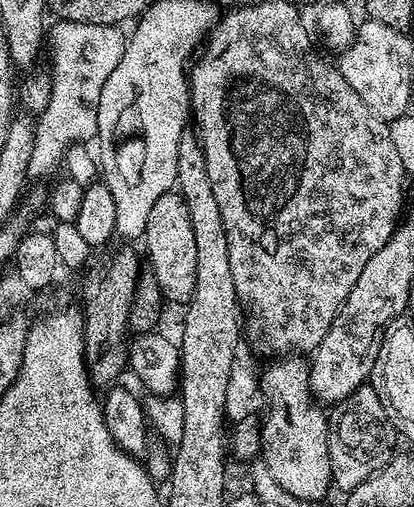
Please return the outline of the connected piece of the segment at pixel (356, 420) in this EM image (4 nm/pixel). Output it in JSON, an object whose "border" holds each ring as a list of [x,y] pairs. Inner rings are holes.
{"border":[[[370,383],[362,384],[347,398],[330,406],[327,438],[334,488],[350,491],[357,487],[357,483],[365,483],[369,475],[381,471],[381,467],[388,465],[397,453],[395,433],[397,434],[397,426],[379,398],[379,393]]]}

